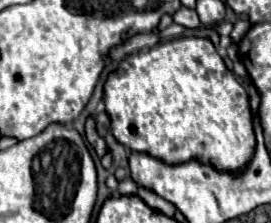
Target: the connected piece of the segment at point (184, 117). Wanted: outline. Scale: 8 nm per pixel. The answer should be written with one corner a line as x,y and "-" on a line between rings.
185,36
149,50
133,52
109,74
103,86
105,110
111,118
111,132
119,144
131,152
145,152
167,164
181,164
197,158
227,172
239,172
247,166
255,150
253,116
249,96
233,72
225,66
209,38

